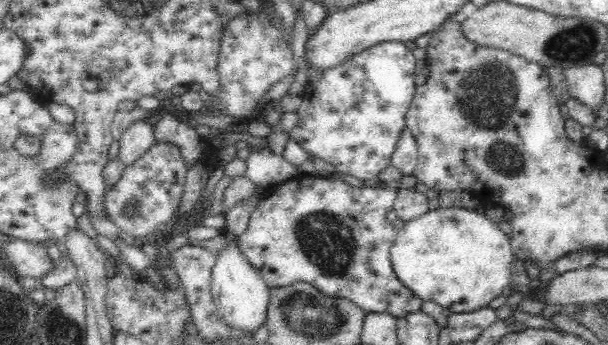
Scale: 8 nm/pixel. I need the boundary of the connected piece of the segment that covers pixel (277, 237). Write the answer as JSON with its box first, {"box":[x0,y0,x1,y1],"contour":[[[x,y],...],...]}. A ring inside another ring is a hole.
{"box":[238,174,424,318],"contour":[[[298,174],[264,191],[255,211],[247,220],[247,229],[238,237],[239,249],[270,289],[304,281],[316,286],[327,296],[351,300],[351,303],[359,305],[366,314],[387,312],[397,318],[405,317],[421,311],[424,301],[398,279],[389,258],[396,229],[387,219],[387,212],[394,208],[397,192],[394,185],[355,188],[345,184],[340,178],[330,180]]]}

